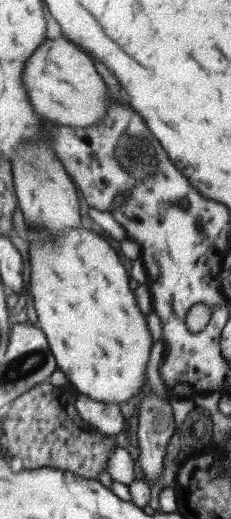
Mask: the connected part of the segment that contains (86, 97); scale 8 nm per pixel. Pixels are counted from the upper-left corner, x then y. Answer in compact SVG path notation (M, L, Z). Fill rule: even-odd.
M61 36L47 38L25 62L22 81L35 113L59 125L85 129L101 125L109 113L108 89L93 60L78 45Z

